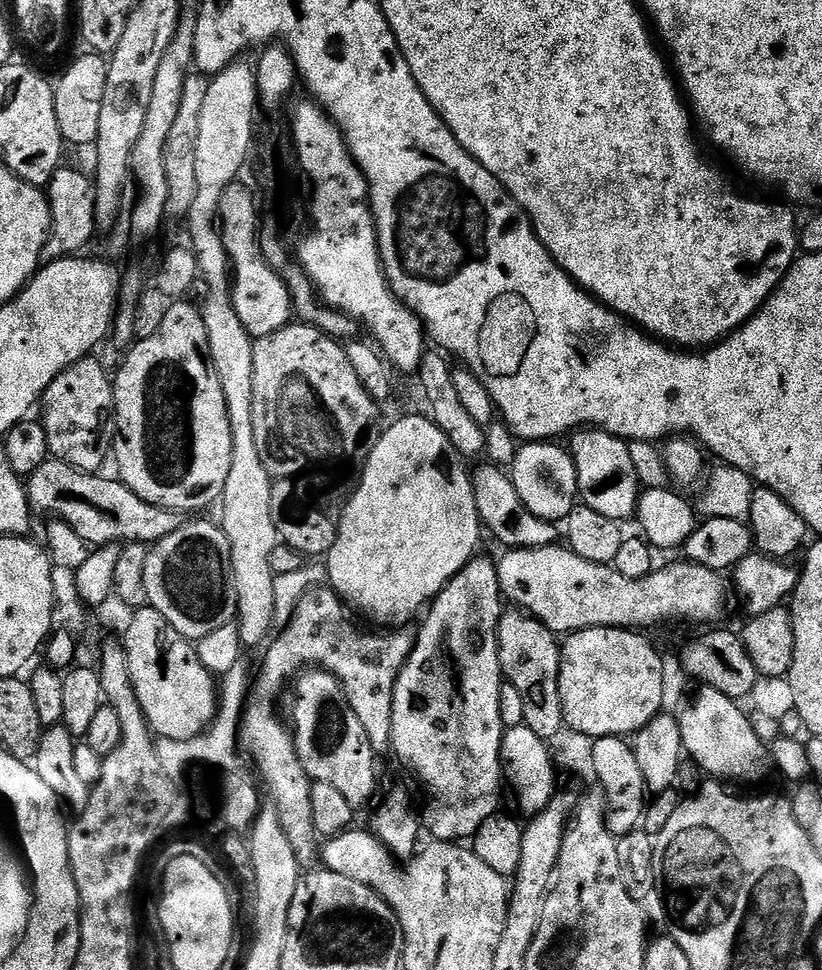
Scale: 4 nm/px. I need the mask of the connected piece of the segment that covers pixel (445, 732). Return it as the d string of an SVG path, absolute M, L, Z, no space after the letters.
M477 554L472 557L471 562L452 579L452 583L446 585L440 595L432 601L423 617L424 629L416 636L416 645L412 648L412 654L404 663L404 669L396 679L394 690L394 710L392 711L392 747L391 751L396 752L400 760L405 760L410 767L416 771L418 779L424 783L428 791L428 805L422 811L422 824L433 841L464 842L476 835L477 830L491 816L497 815L500 804L500 787L503 789L506 784L503 767L500 763L500 751L504 741L505 726L502 720L500 709L500 690L502 687L502 673L500 670L500 659L498 658L498 626L500 617L506 611L506 600L500 590L500 569L495 559Z

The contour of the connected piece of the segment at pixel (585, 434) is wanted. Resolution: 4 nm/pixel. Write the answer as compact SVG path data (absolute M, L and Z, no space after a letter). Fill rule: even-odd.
M600 428L577 431L571 440L570 451L578 474L579 503L590 510L598 510L598 514L611 520L631 521L640 504L642 485L638 470L634 470L634 461L630 459L629 441L619 440Z

